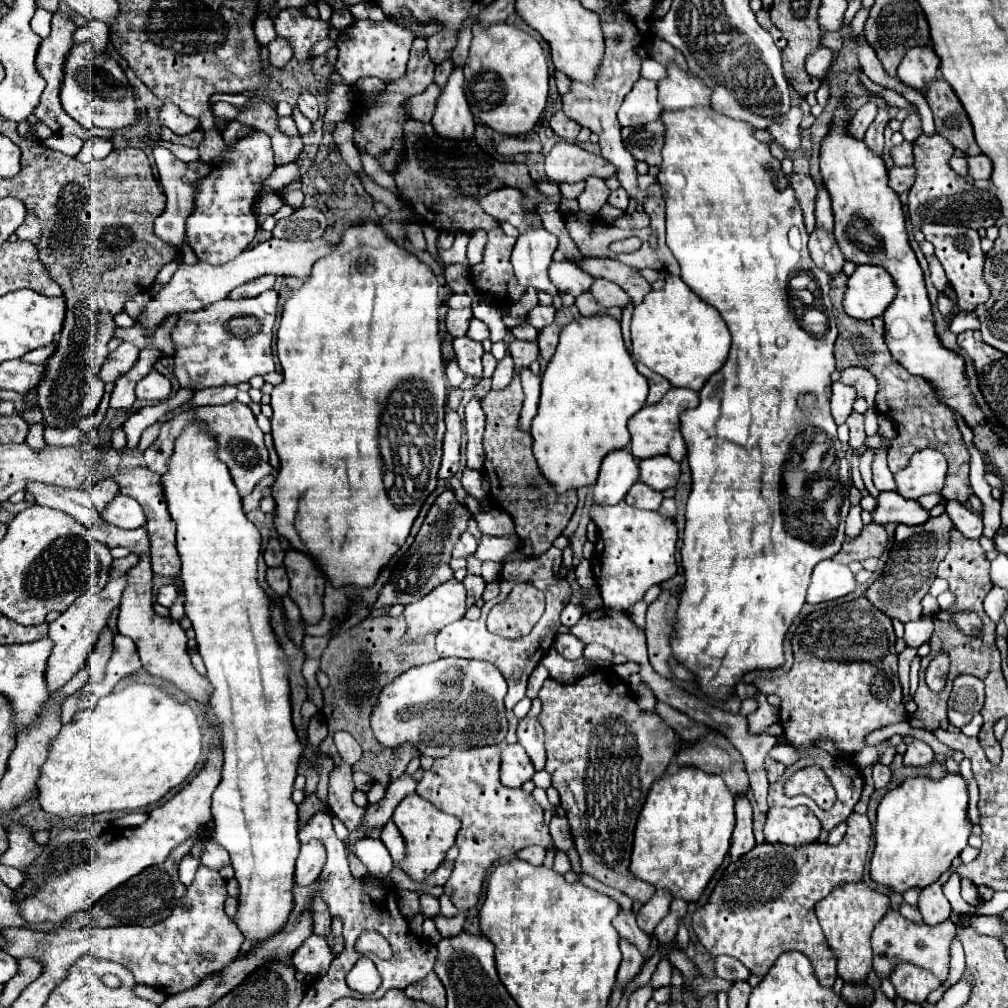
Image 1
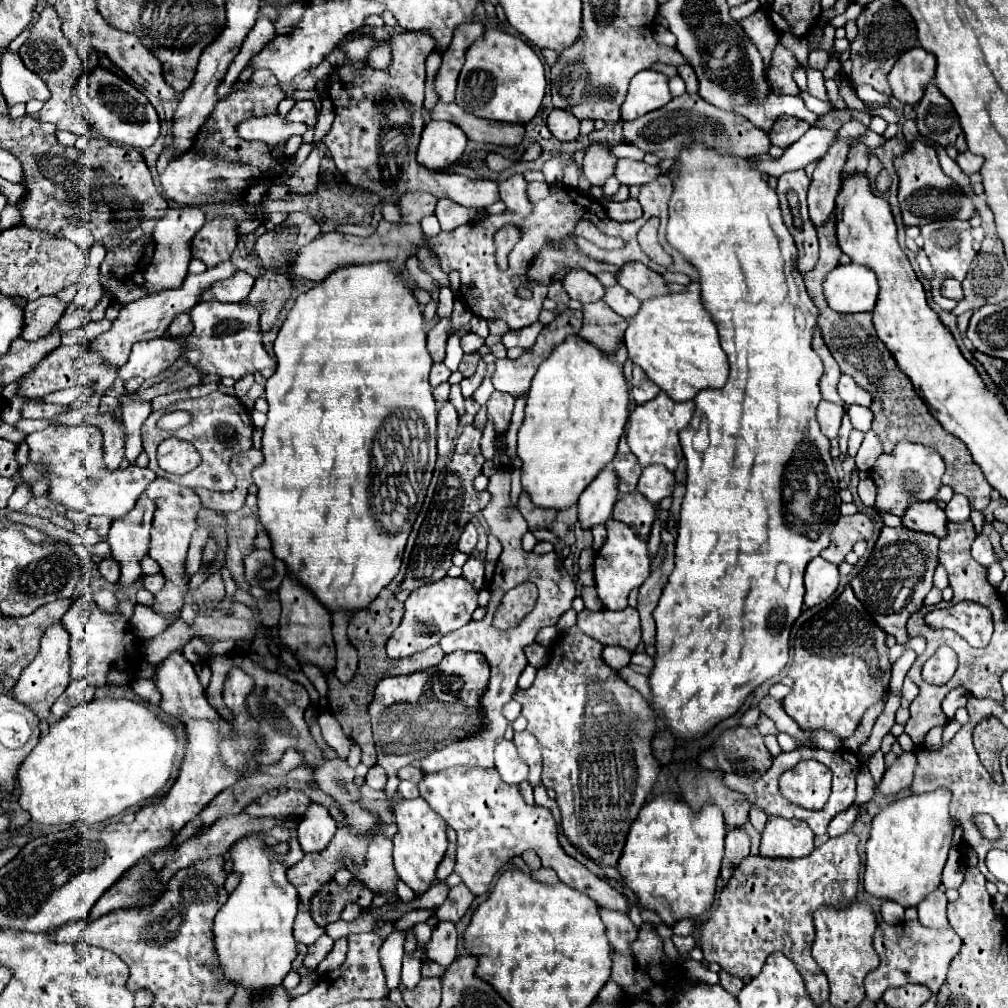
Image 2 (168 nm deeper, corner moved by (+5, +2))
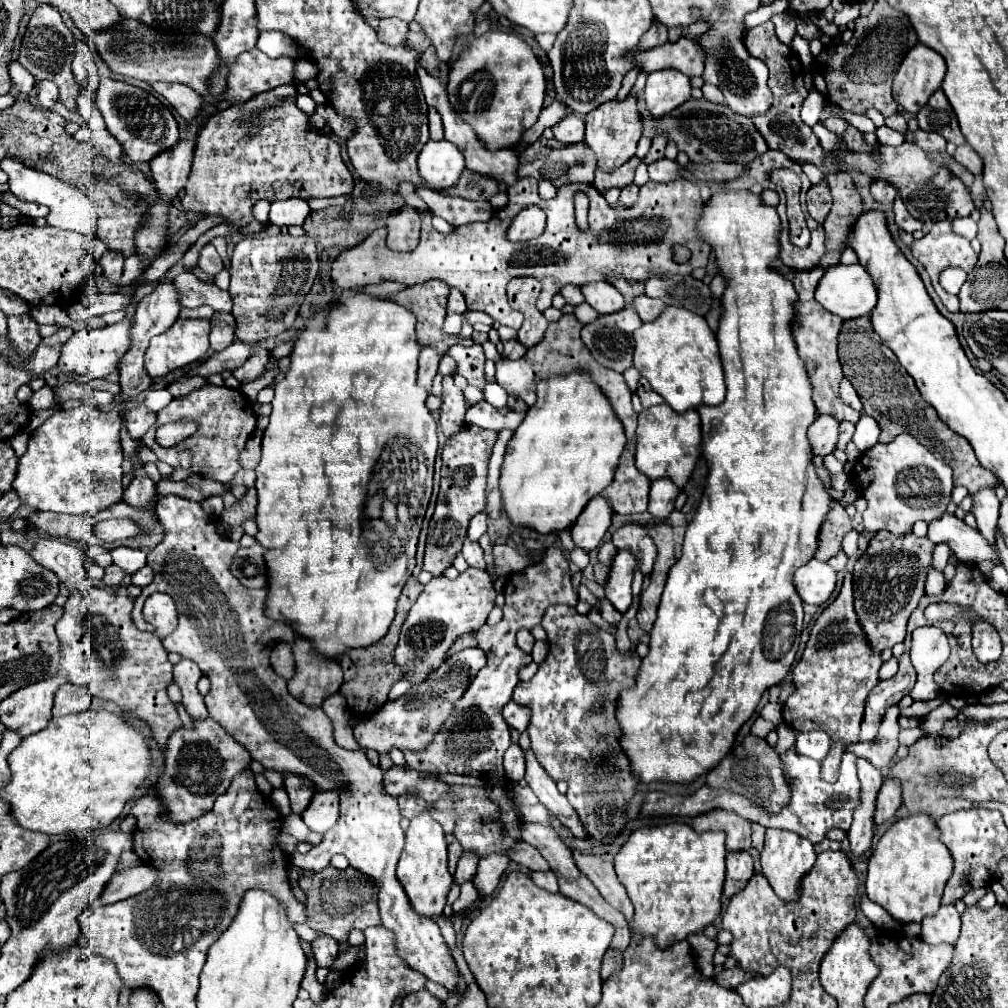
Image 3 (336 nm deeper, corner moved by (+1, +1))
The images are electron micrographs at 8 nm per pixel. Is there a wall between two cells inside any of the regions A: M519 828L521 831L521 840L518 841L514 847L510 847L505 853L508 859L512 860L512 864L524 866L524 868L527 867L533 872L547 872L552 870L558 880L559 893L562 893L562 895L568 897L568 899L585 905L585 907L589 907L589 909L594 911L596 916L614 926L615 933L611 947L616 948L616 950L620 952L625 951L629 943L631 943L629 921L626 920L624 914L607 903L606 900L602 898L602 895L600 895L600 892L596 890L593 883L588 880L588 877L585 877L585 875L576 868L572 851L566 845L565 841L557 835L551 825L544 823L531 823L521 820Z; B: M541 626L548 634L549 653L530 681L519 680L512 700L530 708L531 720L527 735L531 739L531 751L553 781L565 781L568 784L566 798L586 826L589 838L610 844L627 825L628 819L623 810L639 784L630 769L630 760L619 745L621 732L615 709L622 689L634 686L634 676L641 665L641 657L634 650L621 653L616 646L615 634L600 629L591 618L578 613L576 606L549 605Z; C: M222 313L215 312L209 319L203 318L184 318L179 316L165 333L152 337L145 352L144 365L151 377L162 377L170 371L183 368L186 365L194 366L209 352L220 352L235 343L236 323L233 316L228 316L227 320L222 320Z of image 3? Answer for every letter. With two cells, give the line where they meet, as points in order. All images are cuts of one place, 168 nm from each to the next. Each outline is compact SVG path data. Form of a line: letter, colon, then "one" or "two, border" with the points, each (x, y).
A: two, border (520, 840), (531, 844), (551, 869)
B: one
C: two, border (211, 320), (208, 335), (210, 350)

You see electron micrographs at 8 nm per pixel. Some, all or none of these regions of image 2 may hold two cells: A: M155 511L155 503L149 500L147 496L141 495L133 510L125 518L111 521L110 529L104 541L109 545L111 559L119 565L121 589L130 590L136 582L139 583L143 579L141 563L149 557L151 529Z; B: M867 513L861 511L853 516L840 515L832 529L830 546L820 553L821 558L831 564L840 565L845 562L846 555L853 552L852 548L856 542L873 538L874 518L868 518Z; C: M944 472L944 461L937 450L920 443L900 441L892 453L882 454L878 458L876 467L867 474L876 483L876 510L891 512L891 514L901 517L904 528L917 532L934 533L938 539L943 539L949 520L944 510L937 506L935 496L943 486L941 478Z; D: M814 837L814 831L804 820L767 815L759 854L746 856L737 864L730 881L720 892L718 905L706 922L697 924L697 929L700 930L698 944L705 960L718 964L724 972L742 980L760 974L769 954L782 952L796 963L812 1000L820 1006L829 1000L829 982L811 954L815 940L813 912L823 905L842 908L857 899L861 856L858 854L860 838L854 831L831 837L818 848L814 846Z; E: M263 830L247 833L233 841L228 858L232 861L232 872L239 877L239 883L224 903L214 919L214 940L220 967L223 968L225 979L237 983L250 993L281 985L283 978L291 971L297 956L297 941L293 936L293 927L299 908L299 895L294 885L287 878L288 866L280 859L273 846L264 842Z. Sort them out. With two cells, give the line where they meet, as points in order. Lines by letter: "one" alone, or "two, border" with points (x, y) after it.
A: one
B: one
C: two, border (934, 500), (913, 501), (902, 512), (901, 516)
D: two, border (815, 847), (808, 855), (801, 857), (769, 857), (759, 854)
E: one

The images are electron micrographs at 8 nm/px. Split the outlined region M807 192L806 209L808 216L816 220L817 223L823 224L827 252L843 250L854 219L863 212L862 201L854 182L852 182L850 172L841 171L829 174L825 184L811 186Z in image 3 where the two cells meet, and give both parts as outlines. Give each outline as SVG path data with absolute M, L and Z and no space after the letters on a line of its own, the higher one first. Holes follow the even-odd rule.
M850 172L829 174L826 184L831 191L833 204L825 221L825 246L827 252L843 250L855 218L862 214L862 201L852 182Z
M827 184L811 186L806 193L806 209L808 216L823 224L831 211L833 199Z

